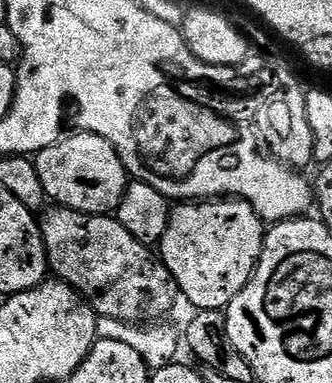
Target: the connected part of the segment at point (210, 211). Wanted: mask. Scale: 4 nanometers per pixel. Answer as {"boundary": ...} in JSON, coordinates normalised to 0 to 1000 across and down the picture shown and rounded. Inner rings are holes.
{"boundary":[[[666,514],[636,525],[554,525],[515,543],[506,564],[506,595],[485,619],[476,637],[479,674],[491,676],[506,710],[524,723],[539,768],[554,770],[581,791],[590,812],[675,812],[729,765],[729,755],[759,728],[759,715],[771,708],[771,684],[783,676],[783,655],[795,645],[795,616],[801,611],[801,585],[792,572],[777,567],[777,556],[735,520],[702,520],[696,514]]]}

